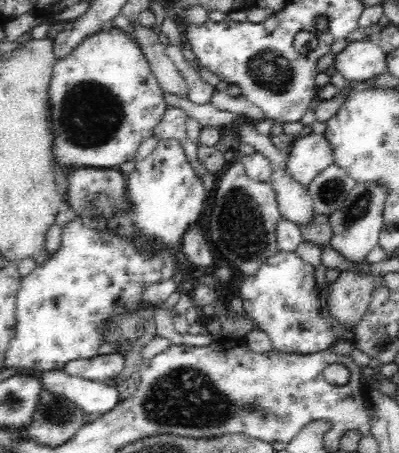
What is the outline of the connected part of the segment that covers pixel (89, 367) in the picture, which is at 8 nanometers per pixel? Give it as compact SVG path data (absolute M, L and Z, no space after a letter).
M120 353L98 355L87 359L78 359L72 363L66 363L63 369L68 375L96 382L113 382L117 375L124 369L125 357Z

